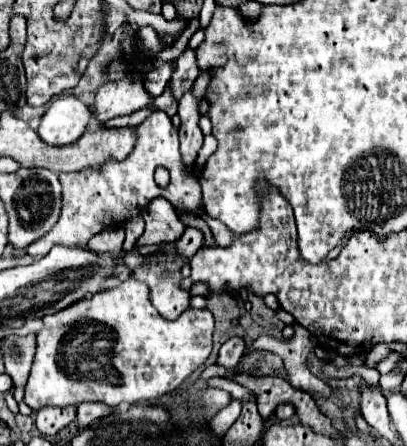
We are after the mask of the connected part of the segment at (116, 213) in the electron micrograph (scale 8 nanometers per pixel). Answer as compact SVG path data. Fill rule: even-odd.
M155 109L149 113L145 121L135 125L137 141L131 153L131 159L125 161L107 161L101 169L83 169L77 173L61 173L61 185L63 185L63 197L61 197L61 215L59 221L53 225L53 229L33 241L27 247L27 253L35 259L49 253L49 247L57 243L65 245L85 245L95 233L113 227L123 225L133 215L143 213L143 205L149 207L149 203L157 197L165 197L175 209L185 207L187 211L195 211L201 207L201 187L197 183L197 177L189 175L181 161L179 151L179 135L177 129L171 125L171 119ZM155 167L165 167L171 173L171 181L165 189L157 187L153 181Z

